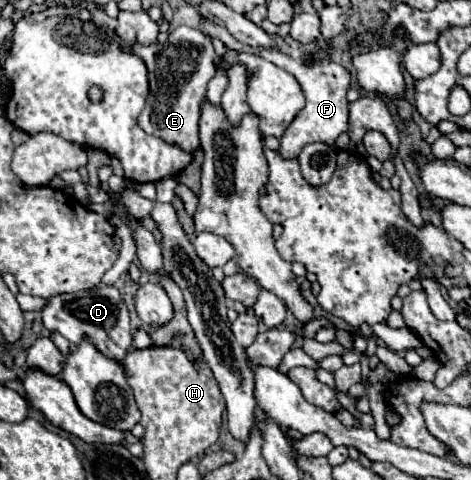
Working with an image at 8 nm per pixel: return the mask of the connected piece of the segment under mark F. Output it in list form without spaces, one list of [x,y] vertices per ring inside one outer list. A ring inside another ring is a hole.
[[[202,19],[200,21],[200,29],[204,33],[212,35],[212,37],[218,37],[224,45],[234,45],[234,49],[242,49],[246,53],[258,53],[260,57],[266,57],[274,65],[278,65],[278,67],[286,69],[288,73],[292,73],[298,79],[298,83],[302,85],[304,95],[306,95],[306,105],[294,117],[294,121],[288,125],[288,129],[282,133],[280,147],[278,147],[280,157],[294,159],[294,157],[298,157],[298,153],[302,151],[304,145],[316,143],[316,141],[322,141],[322,143],[332,145],[340,133],[348,131],[348,99],[346,99],[346,91],[350,87],[350,73],[340,63],[334,63],[334,61],[318,61],[318,63],[306,65],[306,63],[296,61],[296,59],[292,59],[292,57],[288,57],[288,55],[284,55],[280,51],[246,49],[246,45],[238,45],[238,41],[234,41],[234,37],[230,37],[230,33],[226,33],[226,29],[222,29],[220,25],[216,25],[216,23],[208,21],[208,19]]]

